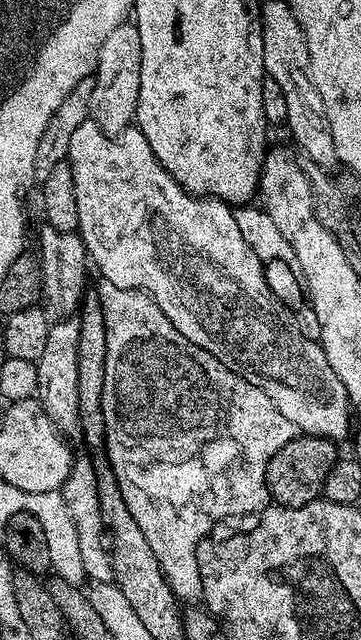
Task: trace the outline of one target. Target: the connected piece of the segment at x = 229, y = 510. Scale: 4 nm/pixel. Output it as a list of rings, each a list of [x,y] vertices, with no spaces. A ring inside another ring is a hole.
[[[104,281],[98,282],[98,284],[96,284],[95,290],[97,296],[101,298],[103,321],[107,329],[107,357],[105,358],[105,376],[103,377],[103,421],[105,422],[109,465],[117,478],[117,487],[123,493],[123,497],[129,500],[131,517],[135,517],[135,521],[139,521],[139,529],[143,529],[143,537],[147,537],[147,545],[151,545],[151,553],[155,553],[155,557],[161,562],[161,572],[169,580],[171,589],[177,594],[178,600],[195,599],[197,601],[201,599],[197,546],[213,530],[214,523],[239,515],[252,516],[254,513],[265,510],[270,502],[269,484],[265,482],[269,462],[271,457],[275,457],[275,453],[279,453],[279,449],[283,449],[283,445],[287,445],[287,441],[291,441],[295,437],[295,429],[291,425],[291,421],[287,421],[287,417],[283,417],[283,413],[279,413],[279,409],[275,409],[271,397],[267,397],[267,393],[263,393],[263,389],[251,385],[251,381],[247,381],[243,376],[227,369],[227,365],[223,365],[223,361],[211,357],[211,353],[207,353],[207,349],[199,349],[199,345],[187,341],[187,337],[183,337],[183,333],[179,333],[179,329],[175,329],[175,325],[171,325],[171,321],[167,321],[163,309],[159,309],[159,305],[155,305],[153,298],[146,295],[144,291],[123,289],[119,285],[111,285]]]

